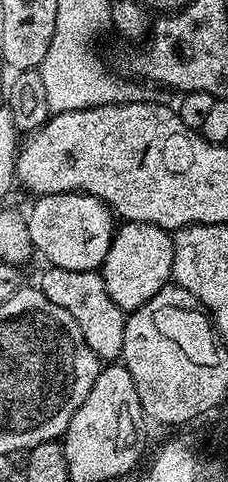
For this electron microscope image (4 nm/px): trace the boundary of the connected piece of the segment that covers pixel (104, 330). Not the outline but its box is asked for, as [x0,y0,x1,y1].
[39,266,127,364]

